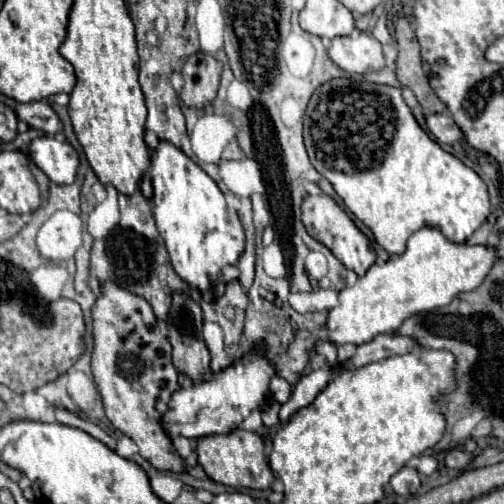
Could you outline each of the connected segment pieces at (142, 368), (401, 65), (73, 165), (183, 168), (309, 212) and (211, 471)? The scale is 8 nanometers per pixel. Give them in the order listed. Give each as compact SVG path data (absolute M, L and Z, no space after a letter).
M103 281L101 285L103 285L101 293L91 309L91 333L93 333L91 373L95 379L97 391L101 395L103 407L105 407L105 415L109 417L109 421L113 423L115 429L119 429L121 433L125 433L127 437L131 437L137 443L139 455L143 459L147 459L155 469L181 473L183 461L177 455L177 451L173 449L169 435L161 427L161 417L167 411L167 403L179 387L177 369L171 363L171 345L169 345L167 337L161 335L161 331L157 331L155 313L143 297L123 289L115 281Z
M399 19L395 25L395 39L399 43L399 55L397 55L397 79L403 87L409 87L423 109L433 113L443 113L445 105L435 97L433 89L427 83L423 63L419 57L419 43L415 37L415 31L407 19Z
M51 135L37 137L31 141L29 157L53 183L67 185L75 181L79 155L67 141L57 141Z
M159 141L151 155L151 179L153 179L153 215L157 221L157 229L165 241L171 265L175 273L193 287L201 291L209 289L219 281L219 271L225 265L233 265L245 247L245 233L239 223L237 211L225 203L225 197L217 183L195 163L191 161L179 147L169 141Z
M309 195L305 197L303 205L303 225L307 227L307 233L321 241L325 247L331 249L331 253L351 271L355 271L359 277L367 273L367 269L375 263L377 253L371 245L371 241L357 229L357 225L351 221L351 217L329 197L329 195Z
M235 429L229 435L209 435L197 439L197 461L205 469L207 477L215 483L229 487L247 487L247 489L269 489L273 483L273 473L265 461L263 439L257 433Z

